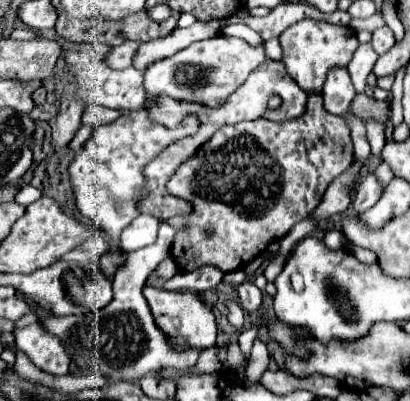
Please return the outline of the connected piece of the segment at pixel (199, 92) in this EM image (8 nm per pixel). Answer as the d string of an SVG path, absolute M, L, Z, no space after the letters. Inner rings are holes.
M211 37L205 41L191 43L189 47L181 49L173 57L163 61L155 61L143 71L143 87L145 87L145 101L151 103L161 95L167 95L177 101L195 101L209 107L219 107L243 81L249 77L253 69L257 69L265 61L263 47L251 47L247 41L237 37Z

